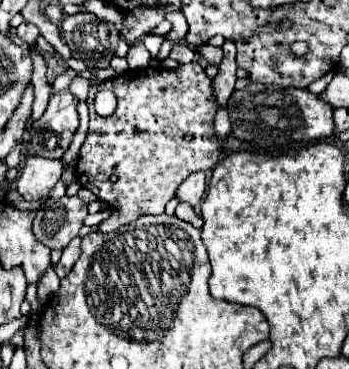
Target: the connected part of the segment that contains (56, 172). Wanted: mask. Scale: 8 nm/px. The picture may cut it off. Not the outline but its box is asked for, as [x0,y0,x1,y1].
[16,156,62,200]

